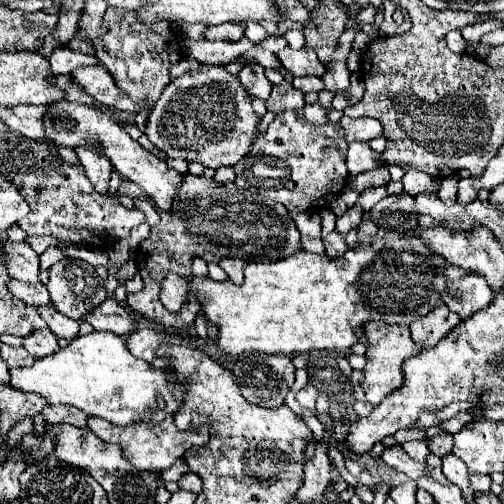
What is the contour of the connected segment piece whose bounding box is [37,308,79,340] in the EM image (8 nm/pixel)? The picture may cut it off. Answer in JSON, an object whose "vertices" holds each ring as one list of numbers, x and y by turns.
{"vertices":[[37,308,37,312,45,318,45,322,49,324,49,328,53,330,55,336,65,338,65,340,75,340,79,336,79,324,75,320,63,316,55,308]]}

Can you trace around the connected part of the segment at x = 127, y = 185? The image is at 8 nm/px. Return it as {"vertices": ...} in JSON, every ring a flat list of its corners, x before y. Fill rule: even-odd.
{"vertices":[[123,181,119,186,119,192,121,192,121,194,127,194,127,196,133,198,133,200,138,198,139,200,147,200,147,202,151,202,151,198,146,196,141,188,131,181]]}

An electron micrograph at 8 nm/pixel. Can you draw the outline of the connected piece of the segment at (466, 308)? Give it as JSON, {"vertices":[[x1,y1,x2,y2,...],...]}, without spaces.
{"vertices":[[467,274,463,280,457,280,457,282,449,280,449,284,451,284,451,292,447,292,443,300,449,306,449,310,461,316,461,320,473,316,481,308,487,308,495,298,495,292,479,276]]}

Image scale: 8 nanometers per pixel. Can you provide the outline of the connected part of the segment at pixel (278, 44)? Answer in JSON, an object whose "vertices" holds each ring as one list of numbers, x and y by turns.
{"vertices":[[271,36,271,38,263,40,263,42,261,42,261,46,263,46,263,48,266,50,271,49,271,52,276,54,277,52,285,48,285,46,287,46,287,40,285,40,283,36,279,36,279,38,277,38,277,36]]}

